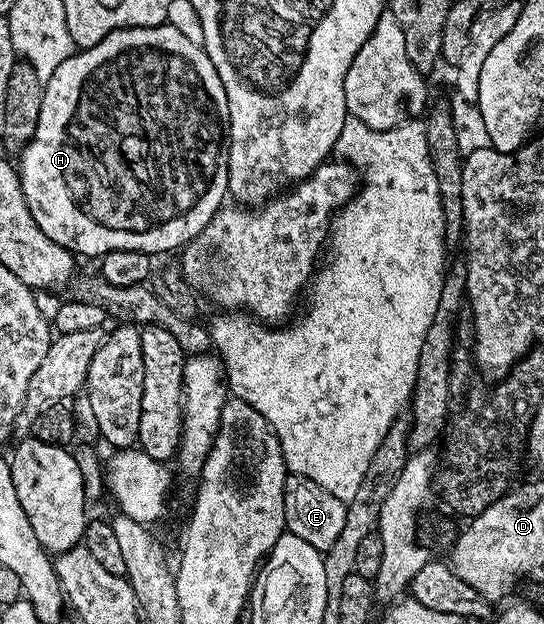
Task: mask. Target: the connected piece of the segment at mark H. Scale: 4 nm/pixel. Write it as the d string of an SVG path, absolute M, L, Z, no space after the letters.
M167 22L159 27L126 27L109 33L97 45L76 50L74 55L61 61L53 77L46 80L41 101L41 117L37 117L35 136L17 159L19 180L25 193L25 201L29 205L29 213L33 213L33 221L41 225L41 233L45 233L49 241L79 257L102 257L113 249L143 251L152 257L158 256L158 251L178 252L207 228L211 218L228 198L228 136L225 134L228 127L229 101L225 97L225 85L221 85L221 77L217 77L217 69L213 69L213 61L209 61L202 47L193 45L193 41L188 41L178 29L173 29Z

